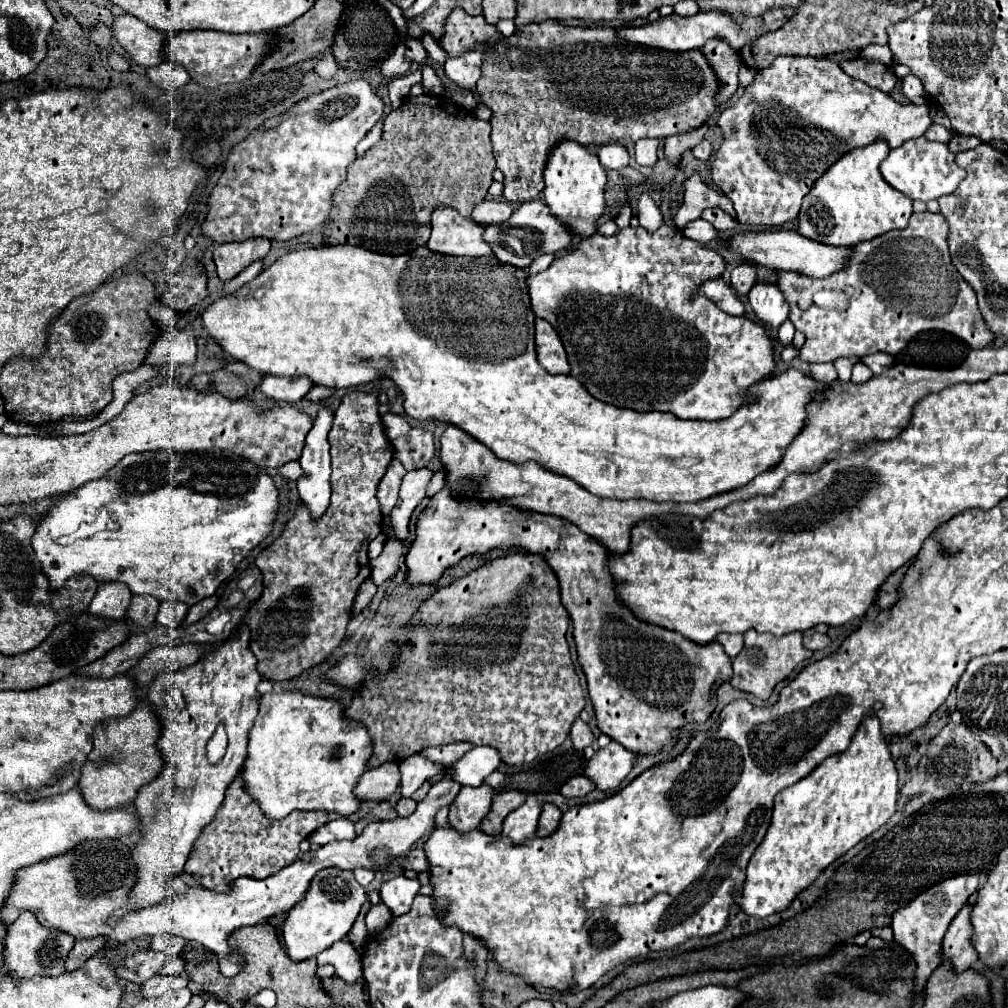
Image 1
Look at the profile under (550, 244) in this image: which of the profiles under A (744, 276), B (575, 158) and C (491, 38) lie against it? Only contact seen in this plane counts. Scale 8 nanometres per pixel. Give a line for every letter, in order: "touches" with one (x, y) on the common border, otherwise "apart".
A: apart
B: touches (556, 218)
C: touches (527, 201)

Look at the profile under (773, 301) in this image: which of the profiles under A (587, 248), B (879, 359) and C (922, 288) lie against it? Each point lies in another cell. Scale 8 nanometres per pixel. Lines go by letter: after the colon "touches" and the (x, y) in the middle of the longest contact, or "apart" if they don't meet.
A: touches (766, 326)
B: apart
C: touches (785, 298)

